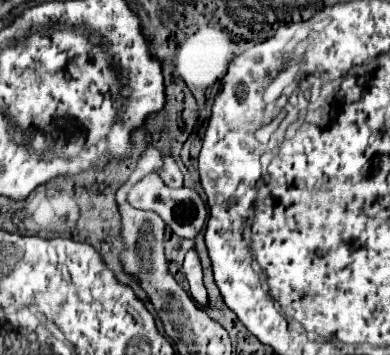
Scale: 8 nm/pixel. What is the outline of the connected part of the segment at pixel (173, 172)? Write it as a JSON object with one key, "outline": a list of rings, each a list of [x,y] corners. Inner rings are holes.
{"outline":[[[164,154],[164,168],[162,168],[162,172],[160,172],[160,178],[162,178],[164,182],[174,180],[174,188],[180,188],[180,186],[182,186],[182,174],[180,174],[178,166],[174,164],[174,160],[172,160],[168,154]]]}

